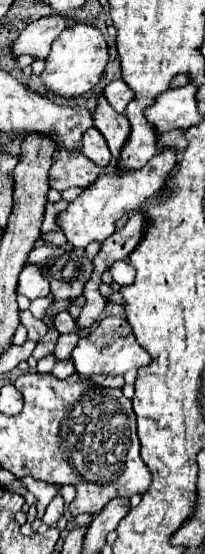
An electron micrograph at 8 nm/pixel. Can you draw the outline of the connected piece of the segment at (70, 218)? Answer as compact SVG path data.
M164 149L160 155L152 157L148 165L136 173L114 173L114 175L100 175L96 183L92 183L78 199L74 199L60 217L60 229L68 237L74 247L86 247L90 243L102 243L108 235L112 235L114 223L128 213L130 209L136 211L144 199L160 191L160 185L166 183L166 175L176 165L176 151Z

